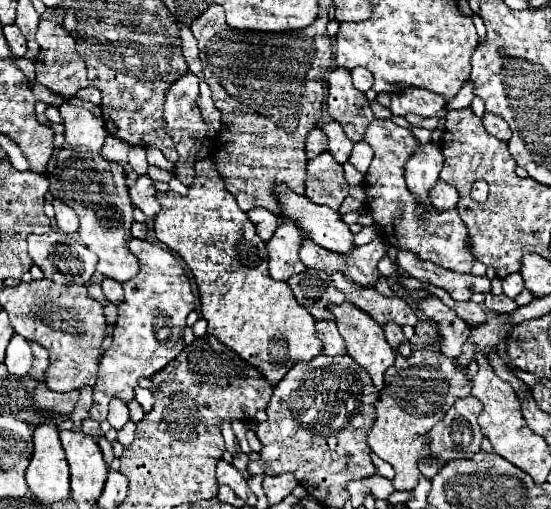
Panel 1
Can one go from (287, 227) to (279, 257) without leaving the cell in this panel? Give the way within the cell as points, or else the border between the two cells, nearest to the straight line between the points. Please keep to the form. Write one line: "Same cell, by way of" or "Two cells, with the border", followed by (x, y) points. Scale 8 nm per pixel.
Same cell, by way of (285, 250)

